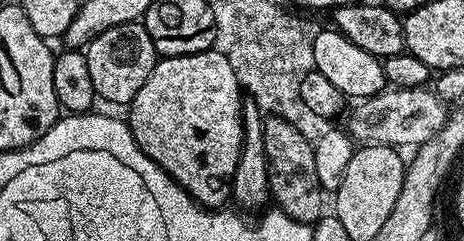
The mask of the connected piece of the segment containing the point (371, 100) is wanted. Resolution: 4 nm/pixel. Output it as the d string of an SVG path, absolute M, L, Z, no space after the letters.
M387 88L364 97L351 112L346 131L361 144L385 144L389 147L416 148L442 129L448 120L448 107L429 88Z

